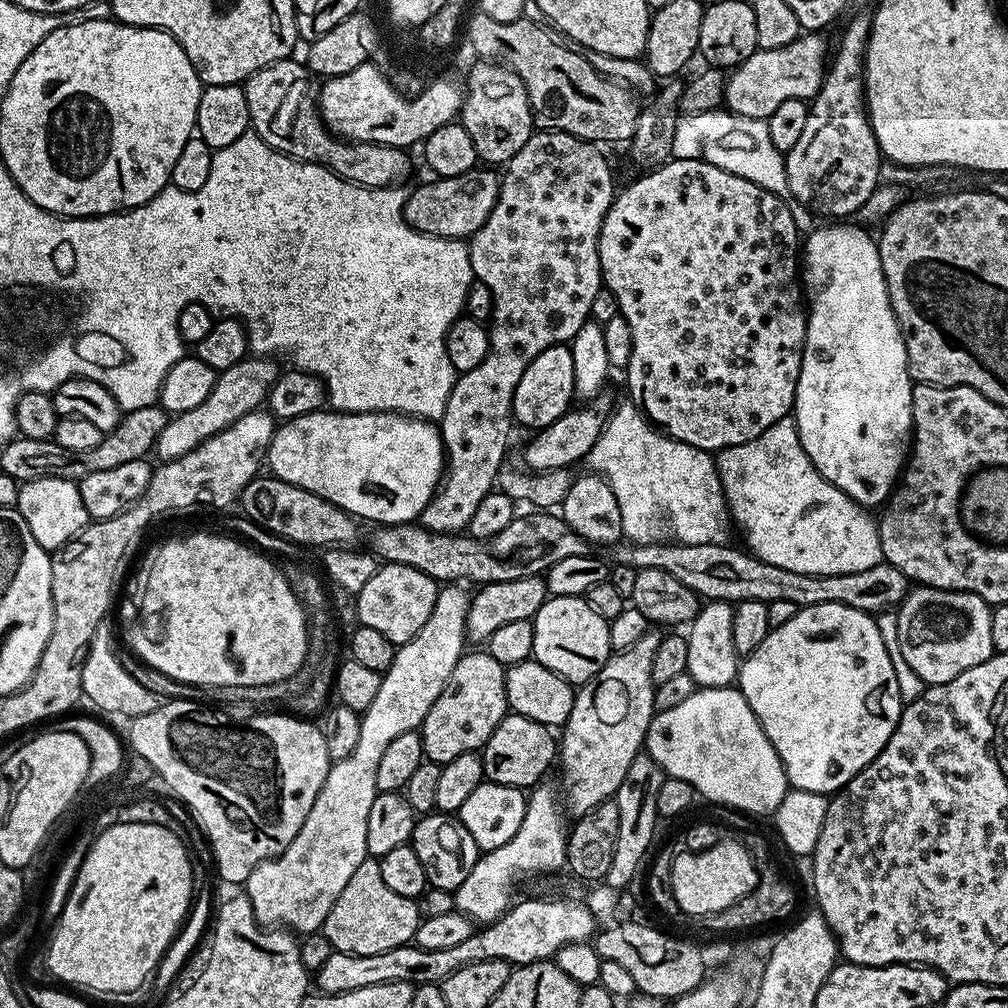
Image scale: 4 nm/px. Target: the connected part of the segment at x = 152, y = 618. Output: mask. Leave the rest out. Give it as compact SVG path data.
M192 532L189 536L176 536L173 540L168 540L156 552L156 557L148 564L148 573L144 576L144 589L140 592L140 613L136 616L136 621L132 624L132 648L149 664L152 668L157 668L164 676L169 676L172 680L181 680L184 686L203 686L205 684L213 684L214 686L250 686L257 688L263 684L279 684L292 676L302 666L304 655L308 652L308 618L306 609L298 602L298 598L294 594L294 590L288 585L288 577L283 571L280 572L263 556L260 552L255 552L248 544L243 544L240 540L235 540L232 536L219 536L216 532Z

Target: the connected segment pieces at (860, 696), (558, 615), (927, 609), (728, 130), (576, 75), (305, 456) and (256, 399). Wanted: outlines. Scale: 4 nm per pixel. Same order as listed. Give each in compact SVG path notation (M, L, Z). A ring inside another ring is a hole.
M815 604L809 608L801 608L796 611L794 618L790 618L790 622L786 622L786 626L771 629L762 644L739 665L738 687L740 693L746 698L750 710L754 710L766 738L770 738L778 758L783 762L789 785L792 788L811 792L835 794L841 788L845 788L884 749L890 734L894 734L898 726L902 711L898 678L894 678L894 666L890 663L890 654L886 654L886 642L882 642L882 634L878 630L875 619L869 613L854 610L845 604Z
M552 596L540 607L532 625L534 659L542 666L554 670L554 674L573 686L585 684L594 678L608 657L613 655L609 621L604 620L602 614L594 614L584 596Z
M913 587L896 612L902 654L925 685L950 682L958 678L962 670L970 670L970 666L978 666L978 662L986 662L994 655L990 638L991 617L990 605L973 592Z
M727 110L703 112L693 116L681 115L676 121L676 133L672 139L672 156L678 160L705 160L730 174L738 174L738 178L746 178L750 182L762 186L762 190L770 190L770 194L781 198L791 197L784 165L785 153L780 152L778 146L774 146L774 142L770 138L767 120L746 118Z
M476 14L471 20L472 17L466 24L469 46L480 55L477 57L481 61L503 64L522 78L532 107L532 123L537 129L565 132L593 142L631 141L642 100L633 89L594 70L594 66L586 62L583 51L567 43L554 42L552 32L534 20L494 22L494 18L483 14Z
M321 410L302 414L293 420L285 420L277 427L272 441L268 446L266 468L271 475L282 482L290 482L290 486L298 486L302 490L310 490L334 506L338 506L349 516L361 521L373 520L376 526L385 524L410 524L419 517L420 511L432 501L433 494L440 487L442 473L446 467L444 443L440 441L440 429L433 421L420 420L416 416L406 416L403 412L338 412L335 410Z
M248 354L243 360L234 362L234 366L230 366L225 372L219 373L214 382L214 390L206 394L203 402L194 406L194 410L177 412L169 419L156 439L155 455L160 455L159 459L164 462L182 458L188 451L194 451L198 445L214 438L214 434L238 422L238 418L257 411L265 403L269 389L281 374L281 365L276 364L279 363L267 356Z

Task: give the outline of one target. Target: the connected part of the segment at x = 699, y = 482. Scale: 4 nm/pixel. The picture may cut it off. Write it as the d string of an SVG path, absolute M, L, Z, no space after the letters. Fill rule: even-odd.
M625 402L625 404L617 403L615 407L613 407L608 419L604 421L604 429L598 438L598 442L594 442L594 446L590 450L587 463L589 465L593 464L593 466L596 467L593 469L595 469L599 475L603 476L604 479L608 481L608 485L614 490L614 494L618 498L618 510L622 510L622 530L624 531L624 536L627 537L631 543L654 544L667 541L671 538L673 541L682 544L722 544L729 539L728 524L730 528L730 513L728 503L724 497L724 491L722 490L720 475L716 469L713 453L703 452L701 448L695 448L681 440L675 440L674 437L668 435L667 432L653 424L635 404L631 402Z

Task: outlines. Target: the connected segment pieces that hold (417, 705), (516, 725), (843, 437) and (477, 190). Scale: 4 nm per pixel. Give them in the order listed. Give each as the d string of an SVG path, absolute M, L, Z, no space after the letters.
M452 582L445 583L437 591L434 610L430 610L426 626L422 626L422 630L418 630L418 634L414 634L410 642L397 647L394 662L382 673L374 702L370 702L370 706L360 717L358 746L354 746L354 754L335 761L329 767L326 782L322 782L322 790L318 790L318 798L314 798L314 806L310 806L310 814L306 814L306 822L302 822L302 830L298 830L294 842L286 846L282 855L273 860L264 860L250 874L246 882L246 895L261 926L279 926L296 934L323 929L326 914L330 914L330 906L334 906L334 898L342 894L342 889L346 882L350 882L354 870L358 870L358 866L369 859L366 817L370 815L370 806L377 794L378 762L382 762L382 753L386 751L386 746L390 746L390 742L394 742L394 738L398 738L398 734L419 729L426 714L430 714L430 706L434 706L434 698L442 694L450 673L454 666L458 666L466 651L464 619L468 613L469 599L469 589Z
M509 714L504 717L502 722L498 722L498 726L494 730L494 734L490 734L490 738L485 742L482 749L482 759L484 762L484 775L491 783L501 784L502 786L514 786L521 790L531 790L545 779L544 776L548 772L548 767L553 767L554 761L558 756L558 740L554 735L553 729L547 724L539 724L525 716Z
M828 222L825 228L820 226L813 227L812 231L807 233L806 239L802 244L802 288L806 293L806 311L808 314L808 329L804 339L804 361L800 367L800 377L796 387L796 403L794 405L794 419L796 429L802 442L802 450L814 462L821 474L823 474L830 483L838 486L861 508L869 510L883 505L888 497L892 495L893 488L896 487L900 473L906 467L906 457L910 452L912 442L912 390L914 381L908 375L908 355L904 339L900 333L900 327L896 321L896 315L892 309L892 303L888 297L888 287L886 278L882 270L880 261L880 246L875 239L867 236L863 227L857 226L852 222Z
M477 166L471 172L457 176L441 176L432 178L429 184L420 184L416 189L408 192L408 201L404 203L404 217L414 230L425 232L431 236L441 236L451 240L464 240L470 238L490 218L490 210L494 210L494 202L498 202L501 177L496 176L491 167Z

